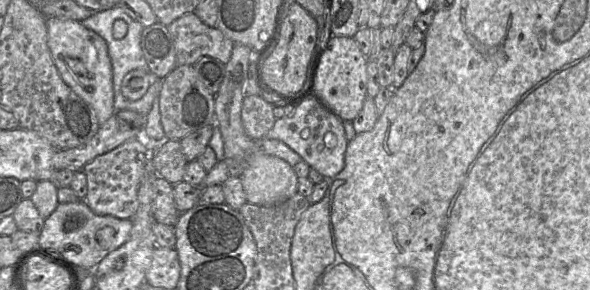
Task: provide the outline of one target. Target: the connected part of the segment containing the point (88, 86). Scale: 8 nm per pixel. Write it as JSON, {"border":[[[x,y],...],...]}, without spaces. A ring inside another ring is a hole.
{"border":[[[47,18],[48,47],[63,81],[94,111],[99,126],[114,113],[112,65],[105,40],[72,19]]]}

